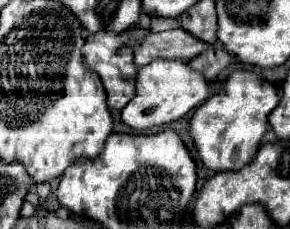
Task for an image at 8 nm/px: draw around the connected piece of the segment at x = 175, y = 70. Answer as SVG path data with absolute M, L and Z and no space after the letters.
M154 60L136 72L136 94L132 102L122 108L122 122L132 130L148 130L154 126L164 126L184 118L188 112L198 108L210 96L210 86L202 74L194 72L182 60Z

